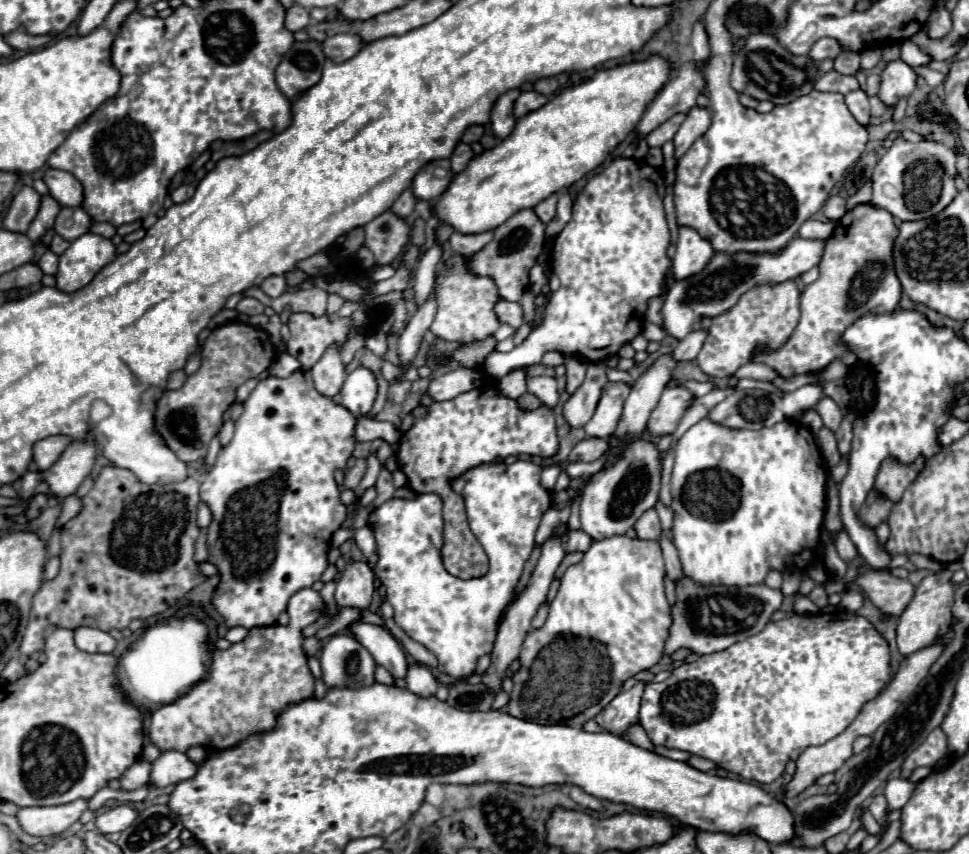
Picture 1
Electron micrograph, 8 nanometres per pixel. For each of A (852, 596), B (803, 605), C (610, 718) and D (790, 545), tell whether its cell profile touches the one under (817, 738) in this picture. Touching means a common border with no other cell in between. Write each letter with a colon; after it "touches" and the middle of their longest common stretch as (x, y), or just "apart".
A: touches (848, 610)
B: touches (807, 614)
C: touches (640, 702)
D: apart

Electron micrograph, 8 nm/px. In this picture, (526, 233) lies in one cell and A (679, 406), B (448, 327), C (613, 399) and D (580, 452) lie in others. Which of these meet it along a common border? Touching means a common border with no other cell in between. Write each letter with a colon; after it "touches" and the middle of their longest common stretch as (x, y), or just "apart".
A: apart
B: touches (481, 275)
C: apart
D: apart

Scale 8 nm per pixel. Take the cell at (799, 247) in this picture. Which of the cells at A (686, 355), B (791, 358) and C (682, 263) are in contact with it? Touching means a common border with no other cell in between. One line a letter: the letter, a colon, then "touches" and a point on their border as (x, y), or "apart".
A: touches (687, 334)
B: touches (822, 253)
C: touches (698, 271)

